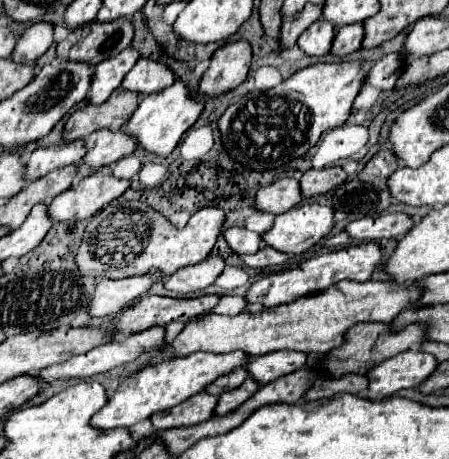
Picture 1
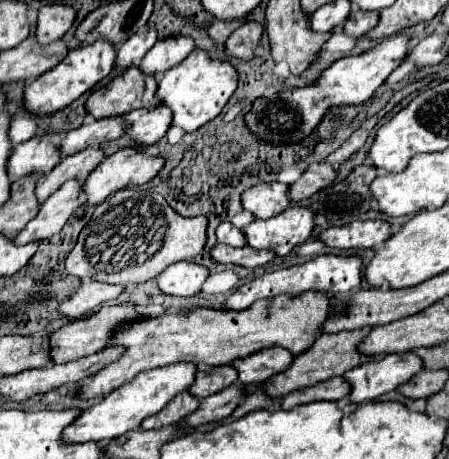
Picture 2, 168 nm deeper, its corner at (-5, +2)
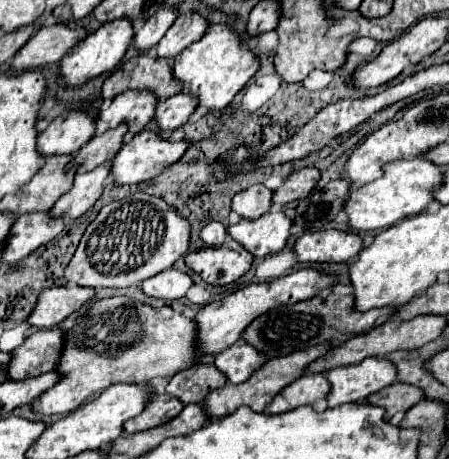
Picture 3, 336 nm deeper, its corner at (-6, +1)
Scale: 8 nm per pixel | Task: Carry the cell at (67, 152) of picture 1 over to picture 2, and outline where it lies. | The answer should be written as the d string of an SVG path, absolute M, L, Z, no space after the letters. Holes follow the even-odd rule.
M110 116L110 118L100 118L90 124L82 124L80 128L72 130L66 134L62 142L62 158L70 156L72 152L78 152L88 146L100 146L106 140L120 138L126 132L124 116Z

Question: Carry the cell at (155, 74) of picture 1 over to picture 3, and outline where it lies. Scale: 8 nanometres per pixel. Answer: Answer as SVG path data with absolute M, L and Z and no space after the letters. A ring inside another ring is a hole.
M185 13L175 19L165 37L159 41L157 57L177 57L191 43L199 41L207 31L207 21L197 13Z

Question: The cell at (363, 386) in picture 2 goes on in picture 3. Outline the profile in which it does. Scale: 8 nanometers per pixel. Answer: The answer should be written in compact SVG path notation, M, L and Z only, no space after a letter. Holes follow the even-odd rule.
M367 357L359 365L327 371L327 379L331 381L331 393L327 395L329 407L363 403L369 395L395 383L395 365L385 357Z

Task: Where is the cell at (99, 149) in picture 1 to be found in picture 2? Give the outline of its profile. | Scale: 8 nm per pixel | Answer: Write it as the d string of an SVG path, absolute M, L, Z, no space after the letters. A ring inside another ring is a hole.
M156 106L152 110L140 108L126 114L126 134L136 144L160 142L170 126L172 126L172 112L166 106Z

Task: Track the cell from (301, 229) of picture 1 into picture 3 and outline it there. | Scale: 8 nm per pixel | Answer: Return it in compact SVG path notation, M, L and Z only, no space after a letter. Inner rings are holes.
M277 211L265 213L255 221L243 219L237 225L229 225L227 233L255 257L265 257L281 251L287 245L291 227L293 219L287 217L283 211Z

